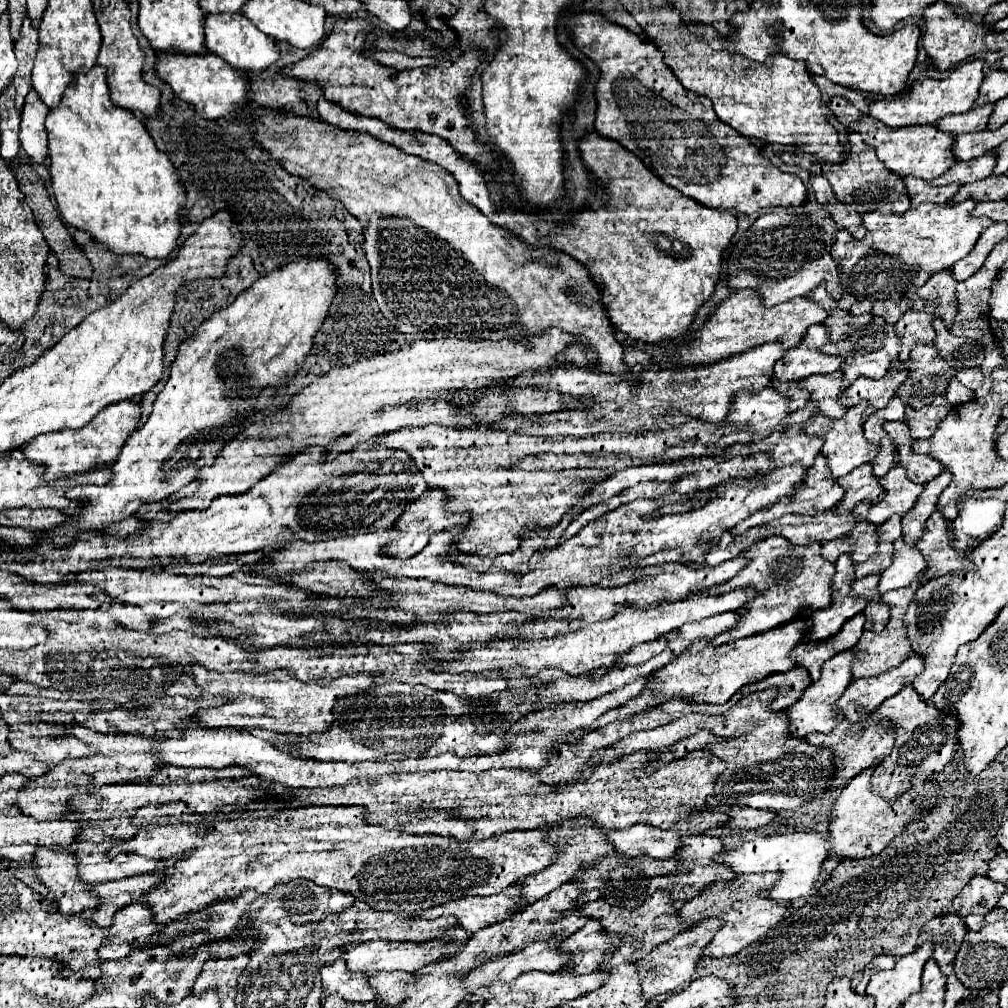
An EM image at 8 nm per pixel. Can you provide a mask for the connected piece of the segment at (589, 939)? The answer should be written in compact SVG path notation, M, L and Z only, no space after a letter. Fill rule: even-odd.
M588 920L580 930L576 930L568 938L568 946L564 948L564 952L568 952L568 954L584 954L584 952L592 952L592 950L602 952L602 950L614 948L618 942L620 942L618 938L606 938L596 920Z

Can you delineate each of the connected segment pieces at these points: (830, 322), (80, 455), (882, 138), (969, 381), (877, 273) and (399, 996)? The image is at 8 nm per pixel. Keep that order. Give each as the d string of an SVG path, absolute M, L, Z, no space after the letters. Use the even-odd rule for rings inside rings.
M816 286L816 290L812 290L812 294L808 294L808 298L812 298L816 304L824 306L824 310L828 312L828 318L826 318L824 326L826 326L826 330L828 330L830 342L840 342L840 340L848 338L854 328L858 328L858 326L862 326L862 324L868 324L868 322L872 320L870 314L852 316L852 314L840 310L840 308L836 306L836 300L832 300L832 298L826 294L826 288L824 288L824 286Z
M124 400L118 404L110 404L102 408L98 416L84 428L40 434L30 442L30 446L22 448L22 452L30 462L42 464L46 468L46 480L66 478L66 476L88 472L94 468L110 466L112 460L120 454L126 438L138 428L140 414L142 410L136 400Z
M834 96L830 102L828 102L828 108L832 110L834 118L848 126L852 132L860 132L862 138L864 138L864 144L876 148L876 154L878 158L886 164L886 168L902 178L906 176L916 176L916 178L926 178L926 180L932 180L932 178L938 178L942 176L956 160L952 156L952 136L934 128L932 124L926 124L926 126L906 126L906 128L888 128L884 126L882 122L866 116L866 114L860 114L860 110L856 106L852 106L848 100L840 98L840 96Z
M980 368L960 370L960 372L956 374L956 378L958 378L958 380L960 380L964 386L968 386L968 388L972 388L972 390L976 390L978 386L982 386L982 380L984 380L984 376L982 376Z
M960 202L960 204L920 204L918 208L910 208L904 214L892 212L892 204L887 203L884 208L876 209L862 216L862 224L866 228L866 236L862 240L852 238L846 230L836 234L836 242L832 246L832 256L838 266L838 276L844 290L854 296L856 300L900 300L908 288L922 286L926 278L936 274L938 270L950 268L954 262L962 260L970 254L976 240L980 238L982 230L988 228L992 222L990 218L974 218L970 216L976 202Z
M380 972L378 976L370 978L370 984L378 990L378 1000L382 1000L386 1006L396 1006L398 1002L404 1002L404 998L406 998L404 986L408 982L416 982L416 974L412 974L412 972Z

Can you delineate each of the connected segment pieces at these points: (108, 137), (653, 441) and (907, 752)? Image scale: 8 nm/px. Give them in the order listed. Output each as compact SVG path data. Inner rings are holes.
M92 66L88 72L78 72L72 78L60 104L48 112L46 132L52 194L70 226L88 232L120 255L140 254L149 259L163 259L174 250L182 228L178 210L186 202L178 172L168 156L156 148L146 126L130 110L112 104L104 66Z
M688 420L674 430L664 432L642 432L642 434L594 434L586 438L566 436L560 440L540 438L540 436L520 436L510 434L504 440L504 432L494 432L481 425L477 429L444 428L438 424L422 426L422 428L402 428L388 434L378 436L376 440L364 442L366 446L386 446L406 450L418 470L422 470L426 482L430 482L430 490L446 490L446 512L470 514L470 522L464 528L464 534L456 538L456 550L462 554L474 554L482 558L496 558L504 552L514 552L520 544L518 534L532 528L552 528L556 526L564 512L586 496L584 482L576 480L572 472L576 470L560 470L560 472L524 472L514 468L522 458L530 454L598 454L598 456L630 456L640 464L648 464L650 460L658 460L670 446L686 442L692 434L700 442L718 442L724 434L734 432L732 426L720 426L700 420ZM468 442L500 442L488 446L468 446Z
M908 684L902 692L896 696L884 700L872 714L872 724L878 724L880 720L888 720L896 728L896 742L894 750L878 764L878 768L872 774L872 790L878 796L884 796L886 800L894 802L904 794L914 778L926 780L928 776L940 772L950 760L958 746L956 732L958 732L958 720L950 714L938 712L932 704L922 702L916 694L916 690Z

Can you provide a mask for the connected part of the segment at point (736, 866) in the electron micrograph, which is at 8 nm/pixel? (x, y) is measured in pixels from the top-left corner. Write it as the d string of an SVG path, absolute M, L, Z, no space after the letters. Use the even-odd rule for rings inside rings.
M798 832L798 834L782 834L782 836L756 836L754 840L744 842L742 846L716 854L712 862L728 866L736 874L736 878L742 874L778 872L780 878L774 882L774 886L766 892L760 892L760 896L776 902L792 902L802 896L808 896L810 890L816 886L826 856L828 856L826 838L822 838L816 832Z

